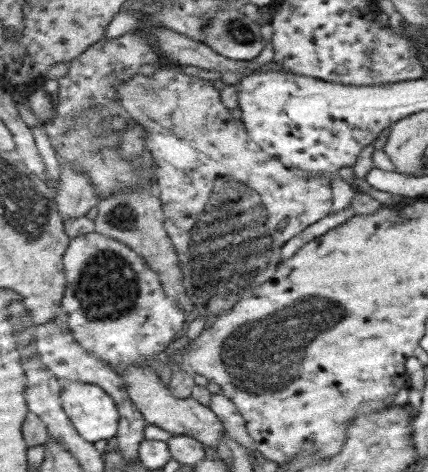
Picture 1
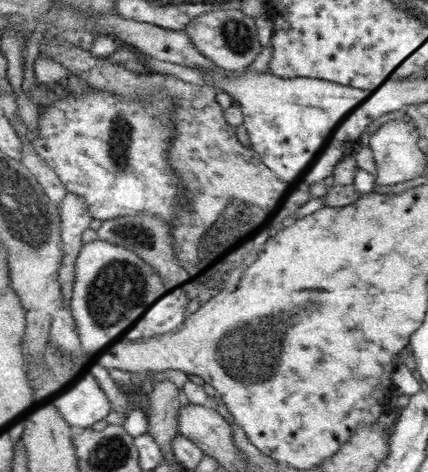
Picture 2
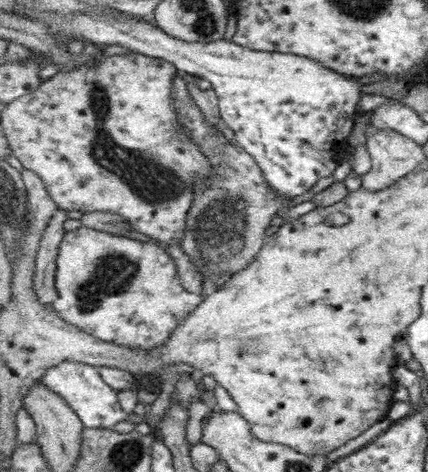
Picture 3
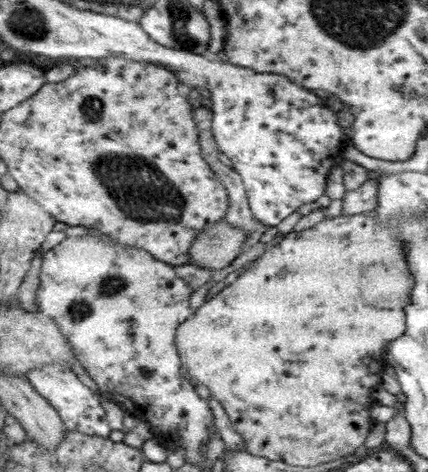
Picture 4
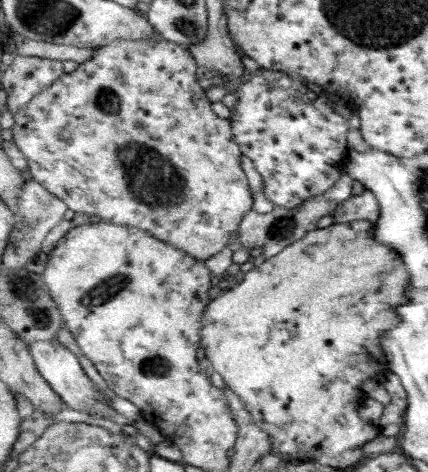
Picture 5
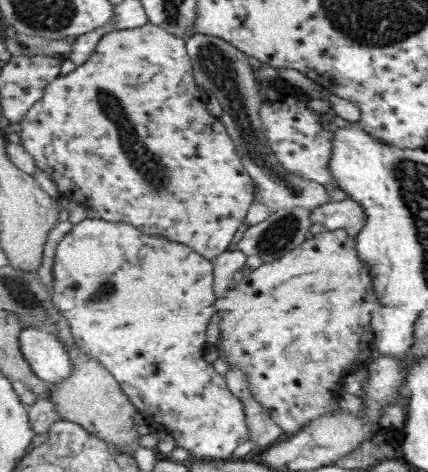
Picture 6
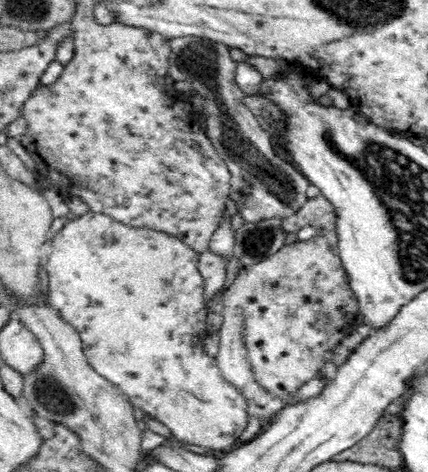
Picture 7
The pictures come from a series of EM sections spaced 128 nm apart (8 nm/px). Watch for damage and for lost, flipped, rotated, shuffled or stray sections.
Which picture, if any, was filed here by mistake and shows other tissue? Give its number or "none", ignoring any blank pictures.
none

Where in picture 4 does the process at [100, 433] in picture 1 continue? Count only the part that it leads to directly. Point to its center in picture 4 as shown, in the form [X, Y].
[82, 409]

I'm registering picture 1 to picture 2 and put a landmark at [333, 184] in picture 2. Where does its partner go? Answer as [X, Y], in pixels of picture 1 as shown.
[343, 194]

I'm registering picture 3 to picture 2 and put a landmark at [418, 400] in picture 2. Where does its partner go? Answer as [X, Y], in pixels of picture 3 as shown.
[425, 386]

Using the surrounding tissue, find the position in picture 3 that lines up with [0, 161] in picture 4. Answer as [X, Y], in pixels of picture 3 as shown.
[6, 151]

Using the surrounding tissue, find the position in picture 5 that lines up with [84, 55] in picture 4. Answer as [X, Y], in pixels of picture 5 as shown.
[101, 47]

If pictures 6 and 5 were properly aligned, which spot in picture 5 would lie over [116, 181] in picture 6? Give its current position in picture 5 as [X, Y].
[116, 181]

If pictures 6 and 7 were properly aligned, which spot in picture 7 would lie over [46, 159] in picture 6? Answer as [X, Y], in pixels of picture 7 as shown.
[33, 158]

